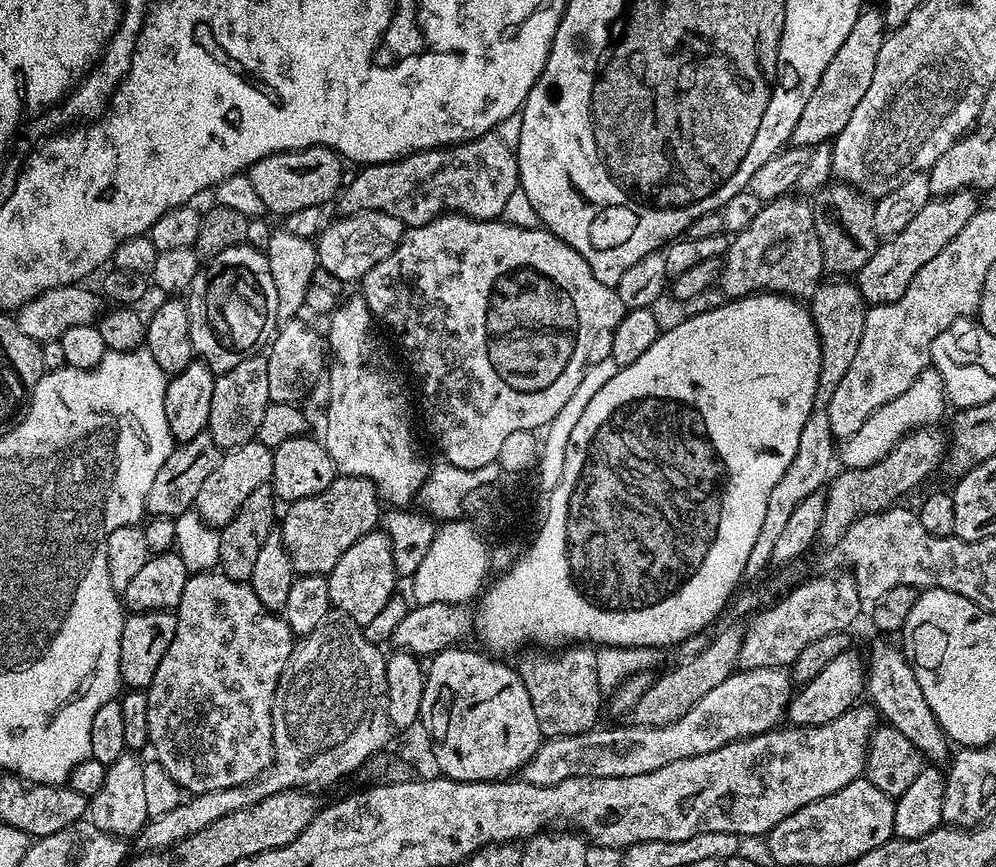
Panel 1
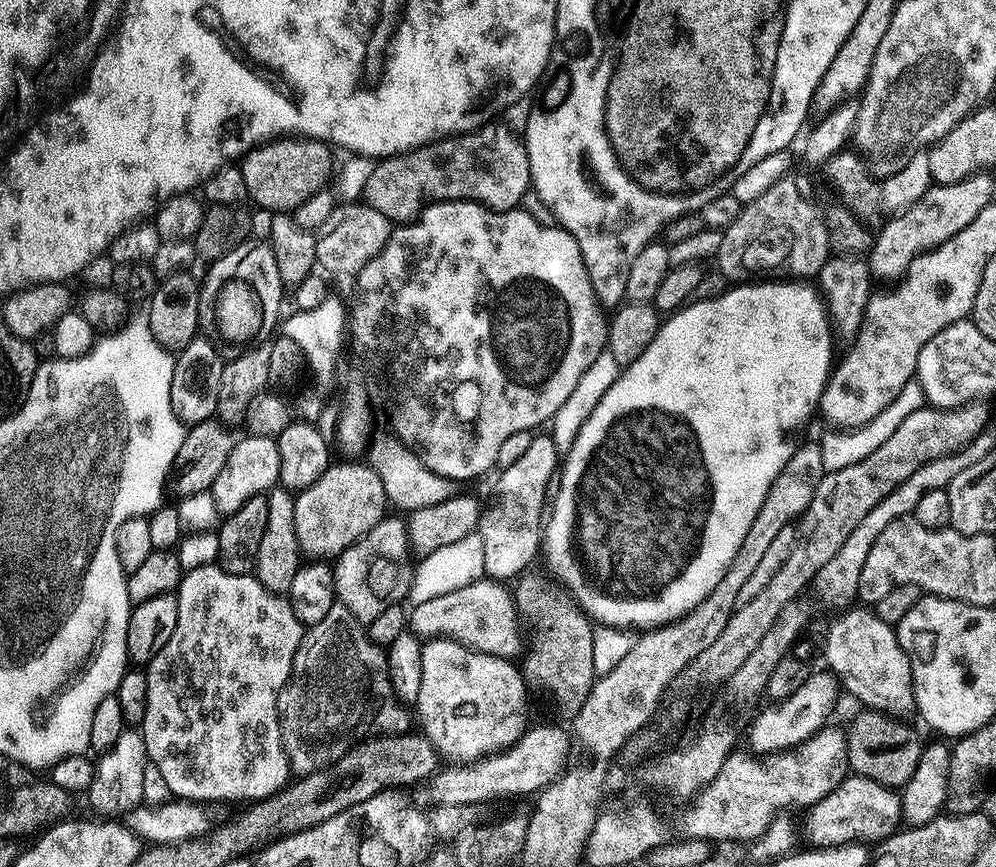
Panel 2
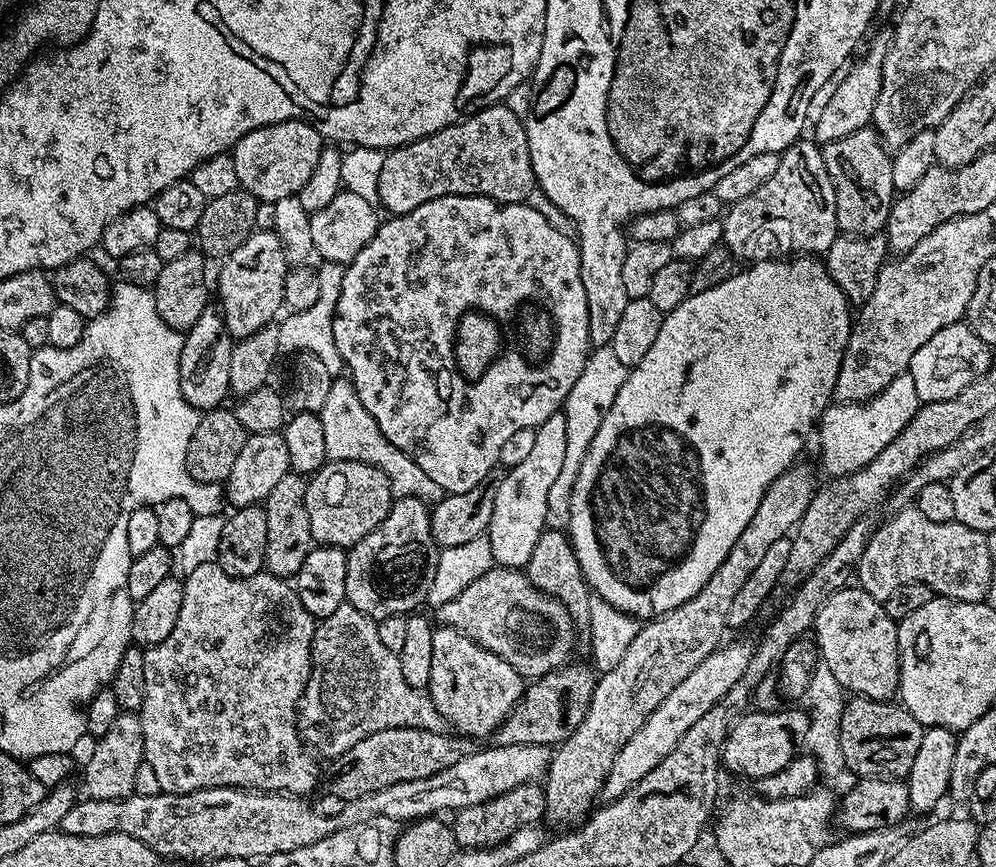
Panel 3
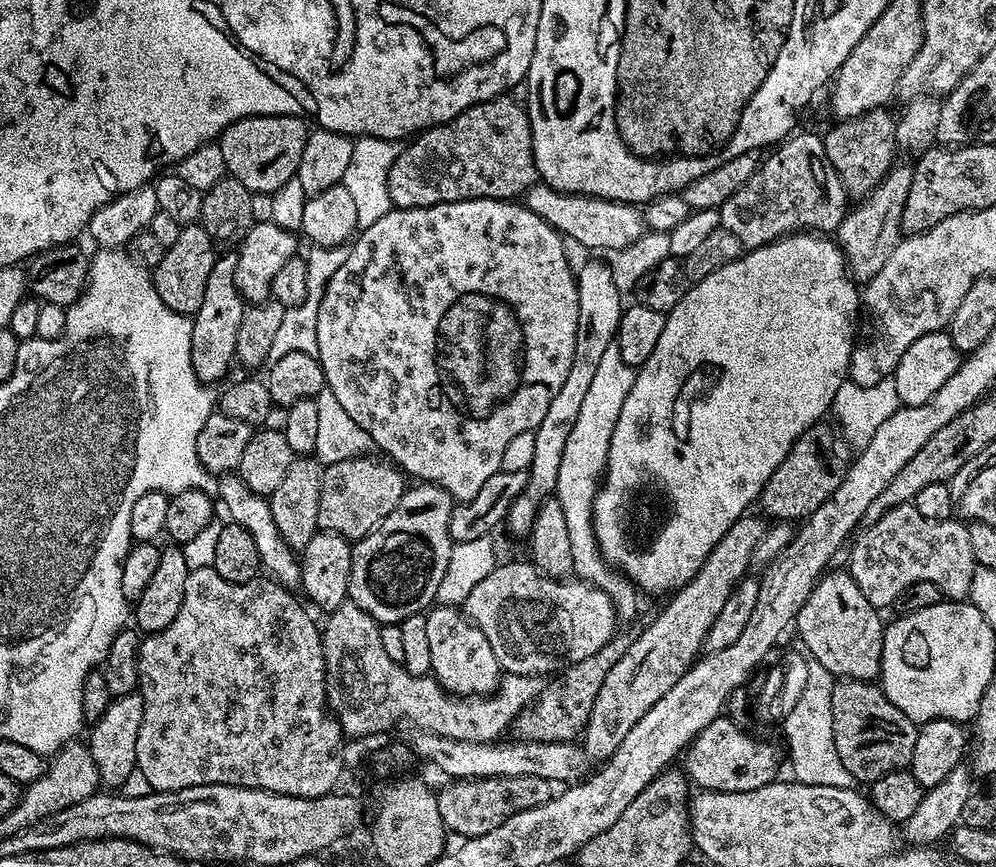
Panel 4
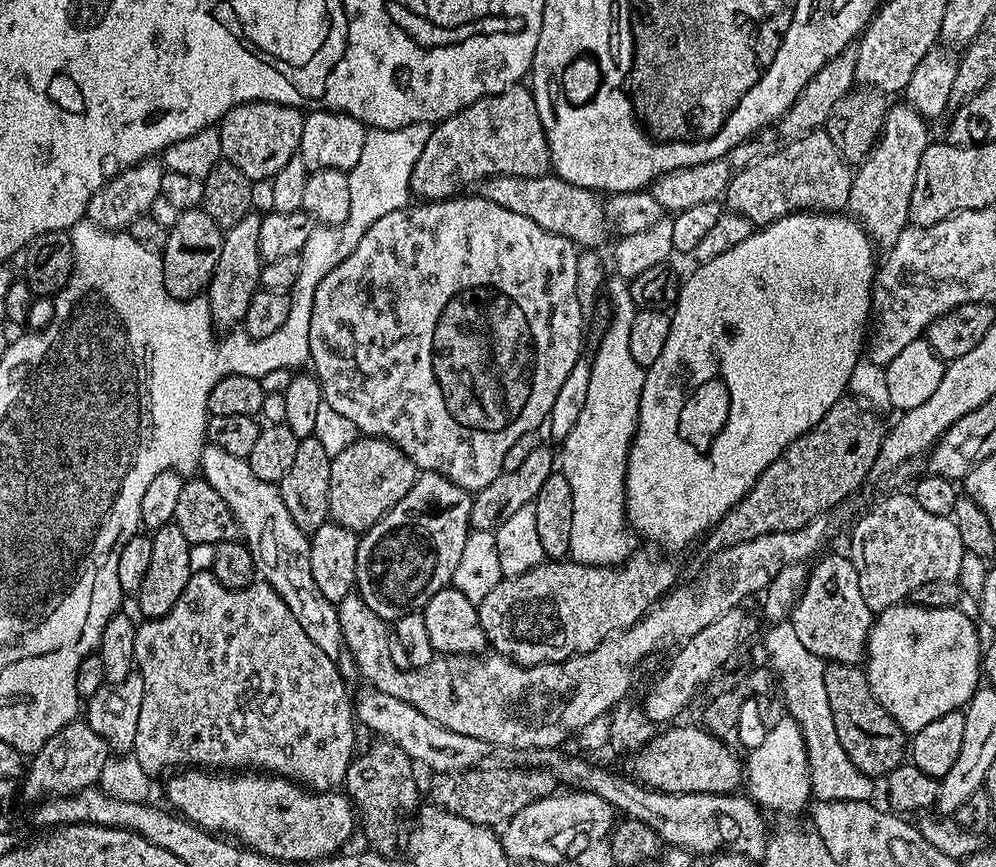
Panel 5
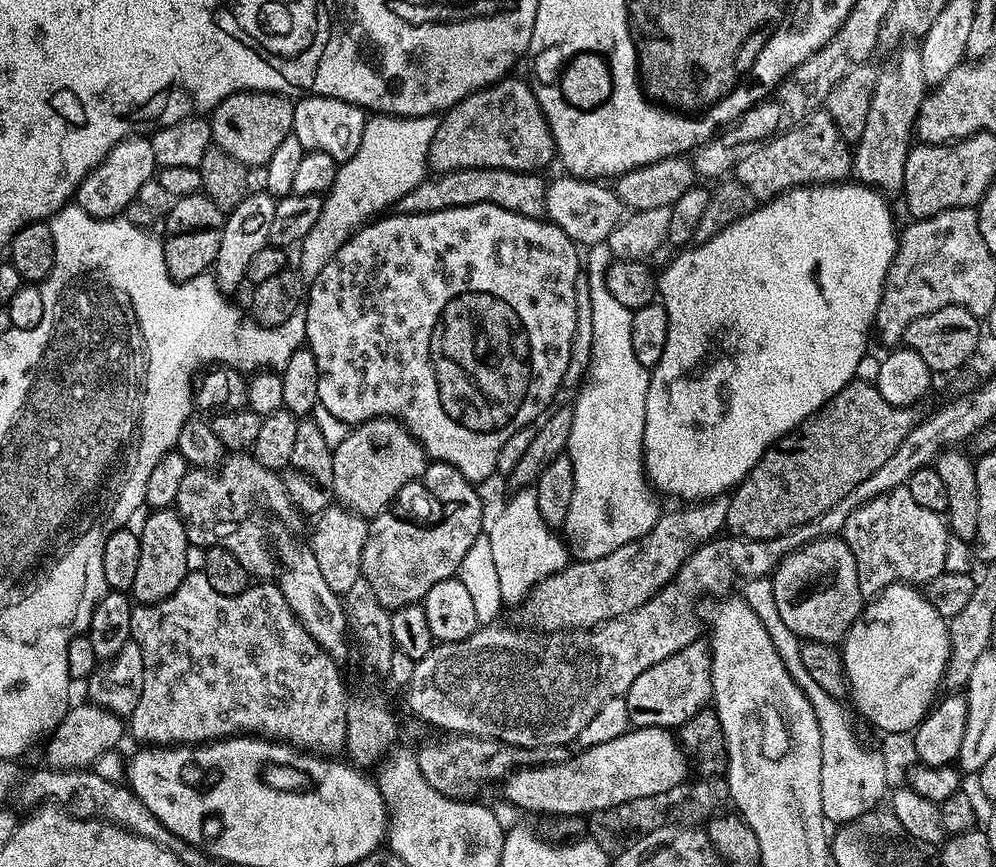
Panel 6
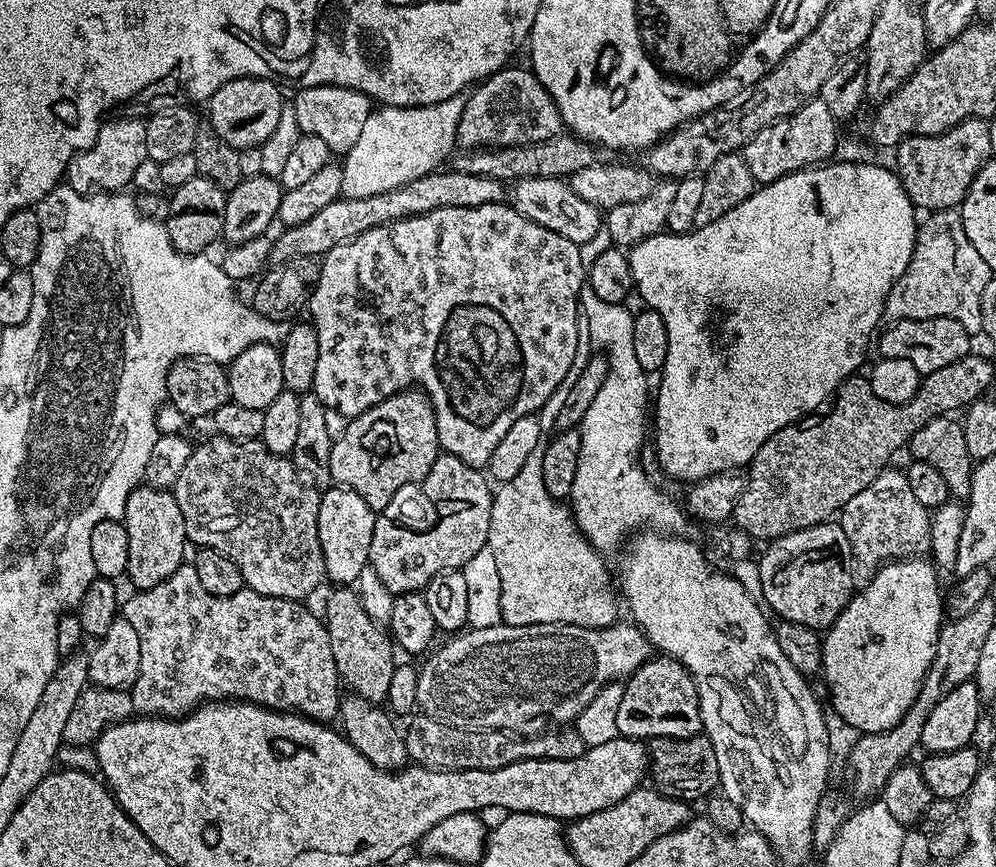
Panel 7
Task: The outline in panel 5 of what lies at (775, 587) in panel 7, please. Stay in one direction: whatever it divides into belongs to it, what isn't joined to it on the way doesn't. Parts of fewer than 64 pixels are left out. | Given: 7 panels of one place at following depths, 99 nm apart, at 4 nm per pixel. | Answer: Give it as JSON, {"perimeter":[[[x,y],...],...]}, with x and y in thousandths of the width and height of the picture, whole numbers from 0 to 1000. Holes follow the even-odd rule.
{"perimeter":[[[827,641],[810,661],[807,679],[795,699],[793,719],[805,745],[828,764],[862,767],[868,760],[878,707],[861,676],[861,657],[847,641]]]}

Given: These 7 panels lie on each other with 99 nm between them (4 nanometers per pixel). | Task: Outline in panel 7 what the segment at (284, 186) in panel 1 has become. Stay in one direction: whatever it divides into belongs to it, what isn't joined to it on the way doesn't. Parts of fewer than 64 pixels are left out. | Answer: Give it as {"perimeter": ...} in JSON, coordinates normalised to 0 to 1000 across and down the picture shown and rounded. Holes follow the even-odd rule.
{"perimeter":[[[244,88],[227,95],[227,99],[220,101],[207,118],[210,134],[208,137],[211,140],[213,149],[219,155],[219,159],[223,159],[223,164],[231,164],[231,168],[235,168],[239,173],[260,171],[262,166],[265,166],[267,159],[271,159],[271,155],[275,155],[275,149],[279,146],[279,136],[283,136],[283,127],[287,122],[287,115],[281,107],[281,101],[282,98],[278,93],[268,92],[262,88]]]}

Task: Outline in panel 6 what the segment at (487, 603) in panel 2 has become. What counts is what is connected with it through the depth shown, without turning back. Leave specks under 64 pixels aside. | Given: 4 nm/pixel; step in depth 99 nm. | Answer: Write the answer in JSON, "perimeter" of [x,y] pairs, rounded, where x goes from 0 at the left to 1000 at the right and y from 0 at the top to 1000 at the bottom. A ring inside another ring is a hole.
{"perimeter":[[[726,570],[714,572],[711,577],[688,580],[683,584],[687,586],[679,586],[676,591],[668,589],[663,601],[649,616],[645,616],[645,621],[637,621],[637,625],[620,630],[616,639],[608,639],[608,644],[599,646],[578,646],[570,649],[564,659],[552,662],[538,675],[533,685],[524,693],[520,701],[523,715],[521,719],[527,725],[540,729],[568,729],[572,724],[597,724],[600,720],[607,720],[609,715],[618,715],[621,710],[640,706],[664,678],[679,668],[683,654],[691,647],[697,633],[711,626],[728,608],[731,578],[732,573]]]}

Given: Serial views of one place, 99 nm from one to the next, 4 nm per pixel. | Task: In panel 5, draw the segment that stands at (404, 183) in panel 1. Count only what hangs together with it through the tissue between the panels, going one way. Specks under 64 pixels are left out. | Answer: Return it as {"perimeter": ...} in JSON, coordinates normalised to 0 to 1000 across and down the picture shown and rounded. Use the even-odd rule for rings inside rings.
{"perimeter":[[[525,96],[514,97],[498,111],[486,111],[470,120],[452,136],[441,140],[435,146],[424,178],[416,187],[410,215],[415,227],[426,233],[449,231],[465,223],[469,212],[477,213],[490,203],[549,203],[552,198],[554,180],[550,176],[550,160],[544,141],[540,136],[538,119],[533,100]]]}

